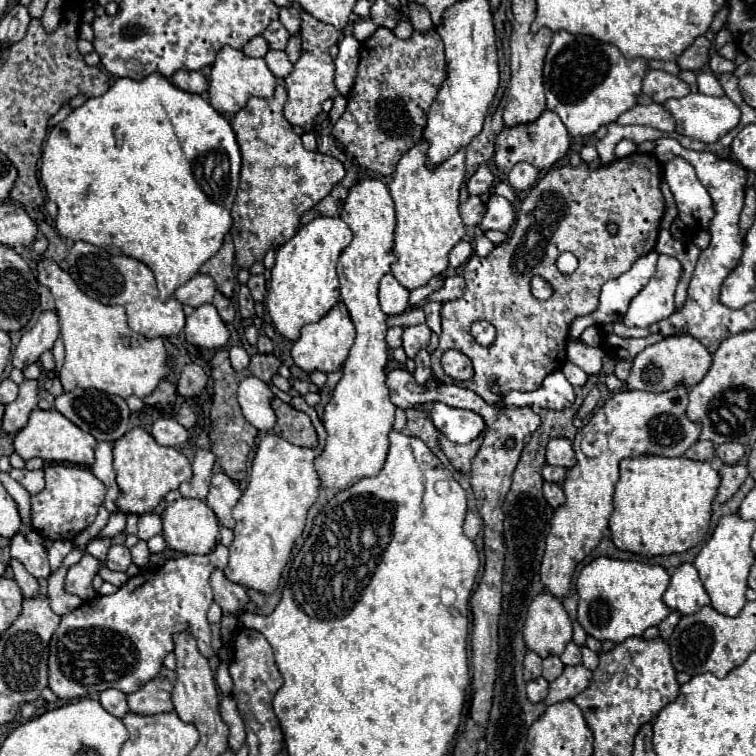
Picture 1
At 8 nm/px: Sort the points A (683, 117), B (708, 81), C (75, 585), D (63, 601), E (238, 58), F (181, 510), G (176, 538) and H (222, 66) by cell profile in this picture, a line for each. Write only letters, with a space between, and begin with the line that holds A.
A
B
C
D
E H
F G

